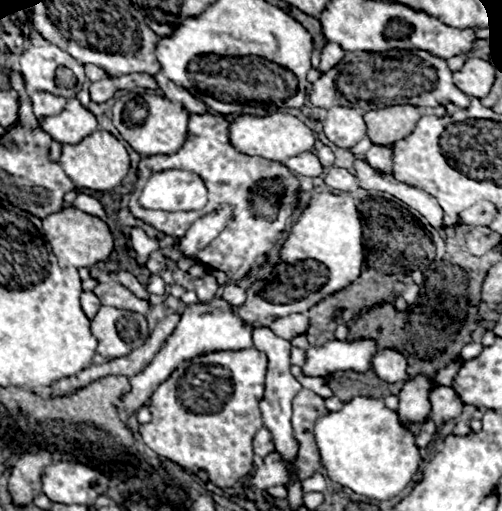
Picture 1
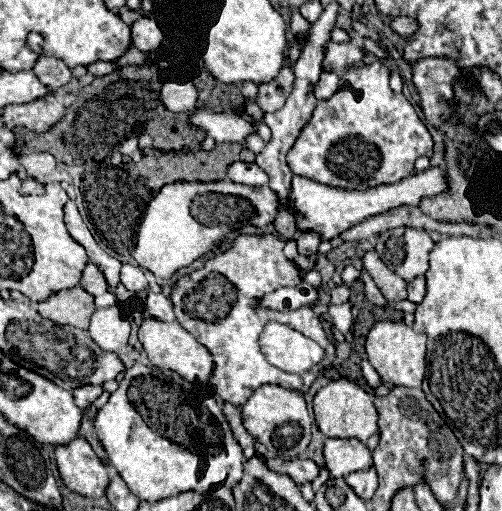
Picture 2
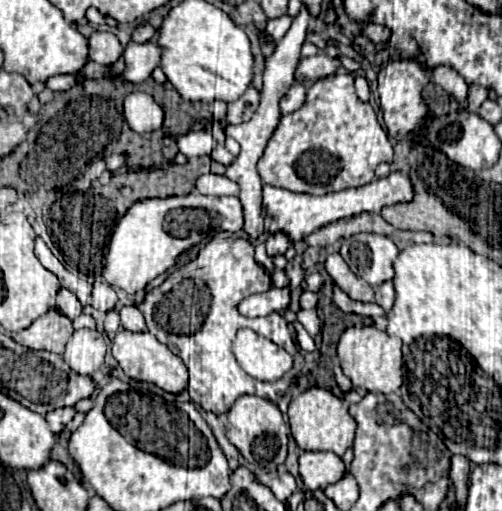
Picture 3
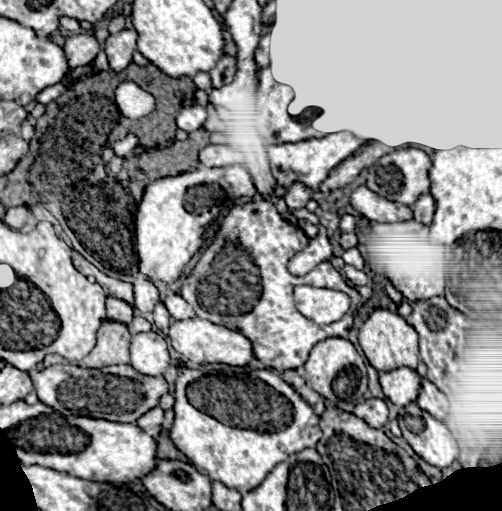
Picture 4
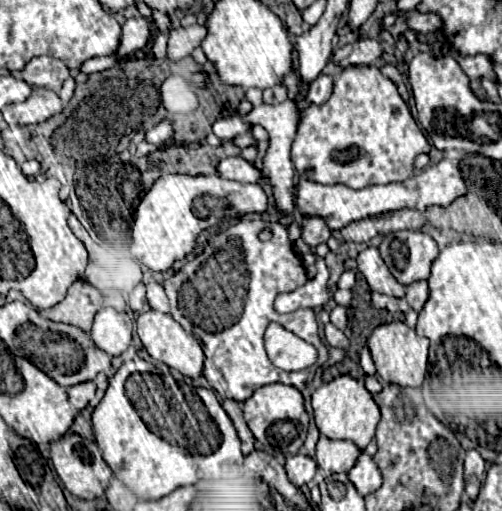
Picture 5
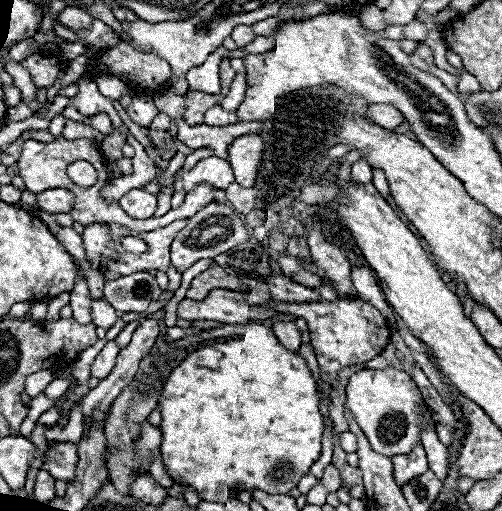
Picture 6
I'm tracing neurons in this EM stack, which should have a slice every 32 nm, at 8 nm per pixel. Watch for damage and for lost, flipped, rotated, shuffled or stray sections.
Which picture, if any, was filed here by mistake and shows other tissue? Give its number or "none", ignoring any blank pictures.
6

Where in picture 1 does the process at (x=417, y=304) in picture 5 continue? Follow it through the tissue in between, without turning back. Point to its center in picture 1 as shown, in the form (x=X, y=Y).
(x=89, y=304)

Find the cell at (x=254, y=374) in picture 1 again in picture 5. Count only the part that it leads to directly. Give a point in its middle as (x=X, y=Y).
(x=365, y=135)

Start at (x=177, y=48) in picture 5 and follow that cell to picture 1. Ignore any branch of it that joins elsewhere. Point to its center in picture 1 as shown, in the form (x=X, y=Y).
(x=413, y=406)

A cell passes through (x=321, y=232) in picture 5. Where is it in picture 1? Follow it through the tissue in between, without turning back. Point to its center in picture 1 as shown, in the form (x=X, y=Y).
(x=205, y=289)

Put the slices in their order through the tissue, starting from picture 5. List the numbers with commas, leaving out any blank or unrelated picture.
5, 4, 3, 2, 1

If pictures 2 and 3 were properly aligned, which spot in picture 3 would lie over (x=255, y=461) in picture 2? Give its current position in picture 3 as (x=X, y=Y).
(x=240, y=474)

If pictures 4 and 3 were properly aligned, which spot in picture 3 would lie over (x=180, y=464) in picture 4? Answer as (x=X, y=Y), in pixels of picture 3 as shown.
(x=65, y=469)

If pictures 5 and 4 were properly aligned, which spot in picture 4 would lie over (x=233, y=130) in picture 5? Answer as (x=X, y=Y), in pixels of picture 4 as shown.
(x=196, y=119)

